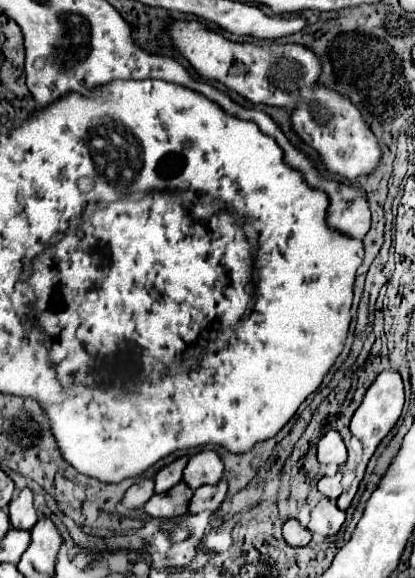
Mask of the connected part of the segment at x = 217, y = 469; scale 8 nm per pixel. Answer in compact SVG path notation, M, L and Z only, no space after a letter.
M201 450L189 458L183 470L183 480L189 482L193 490L203 484L217 484L223 476L223 460L215 450Z

